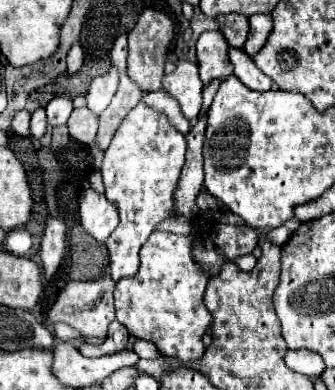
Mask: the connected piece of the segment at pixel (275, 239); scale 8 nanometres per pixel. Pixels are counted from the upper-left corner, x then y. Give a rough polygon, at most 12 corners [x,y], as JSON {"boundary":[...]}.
{"boundary":[[284,225],[268,233],[270,241],[283,247],[289,241],[288,233]]}

